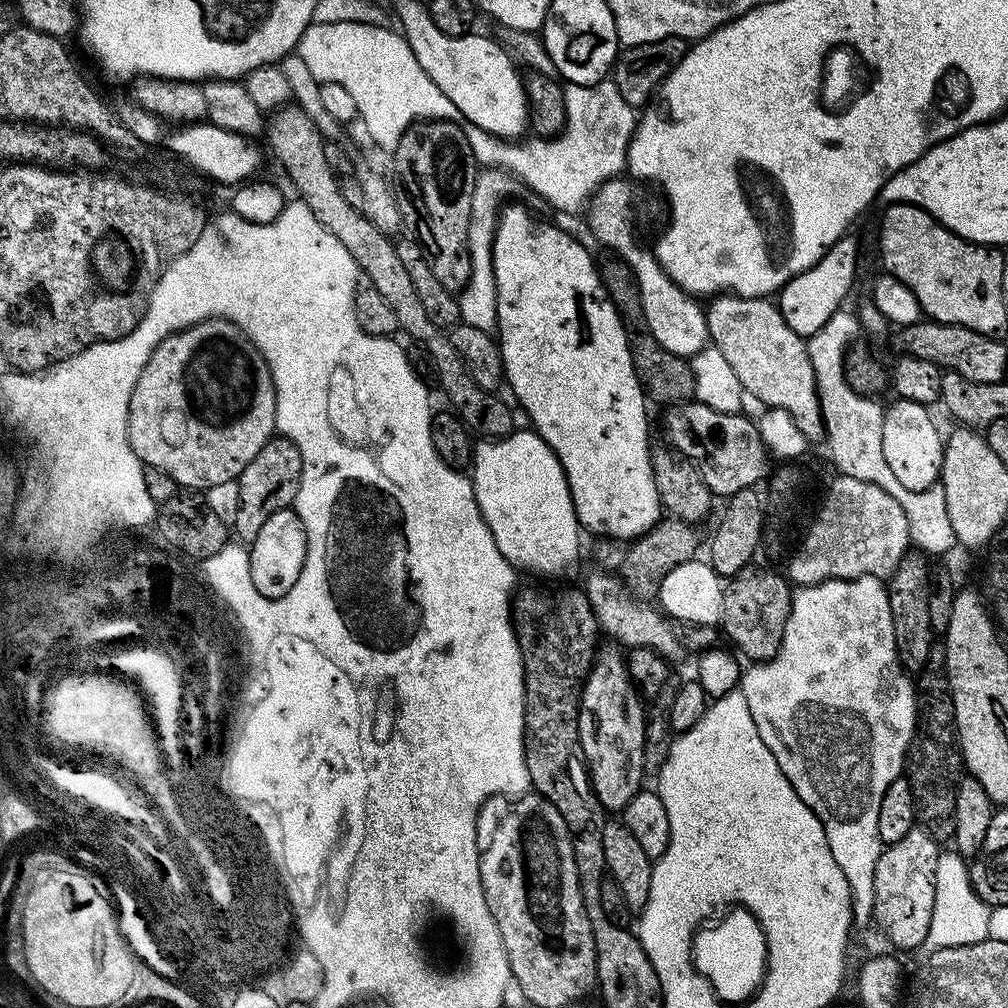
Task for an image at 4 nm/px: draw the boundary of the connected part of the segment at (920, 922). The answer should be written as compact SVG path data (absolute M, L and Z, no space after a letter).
M917 826L910 830L910 834L906 834L906 838L887 845L880 853L874 870L874 914L872 919L875 927L880 927L881 934L896 948L919 948L920 950L925 947L934 911L936 890L934 870L938 870L938 858L941 851L942 848L938 841L925 828Z

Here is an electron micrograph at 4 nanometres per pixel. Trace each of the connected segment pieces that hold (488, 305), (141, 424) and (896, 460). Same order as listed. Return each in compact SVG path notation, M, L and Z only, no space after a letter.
M485 167L476 173L474 198L470 206L470 234L468 235L470 278L468 285L463 288L462 295L459 297L460 319L470 326L478 326L478 330L486 330L491 333L497 331L496 279L492 265L492 243L496 237L496 222L502 211L502 205L509 199L507 196L515 188L518 188L517 181L498 168Z
M204 320L166 337L150 354L150 362L130 394L128 437L132 449L145 466L170 474L184 490L207 490L218 482L239 480L242 470L275 432L276 387L270 366L253 340L229 320Z
M897 399L892 406L887 405L884 411L883 428L878 434L878 448L886 458L886 464L894 473L894 478L907 489L922 490L929 488L939 479L941 462L944 460L943 437L940 436L925 405Z

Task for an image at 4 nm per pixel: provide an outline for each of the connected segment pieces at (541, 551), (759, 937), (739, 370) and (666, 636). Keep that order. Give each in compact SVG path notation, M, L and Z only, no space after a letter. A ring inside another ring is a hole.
M516 430L513 431L512 435L503 438L481 439L474 448L474 455L470 465L470 479L476 489L476 501L480 507L482 518L486 522L488 529L492 532L492 537L498 546L498 550L502 550L502 554L508 559L508 563L512 565L513 569L521 570L520 568L525 568L526 571L537 572L540 576L556 576L559 572L564 572L567 568L574 567L576 559L579 558L580 554L582 556L582 529L579 520L576 518L574 502L568 489L568 479L562 470L560 459L554 454L554 450L550 450L550 446L536 431L527 431L520 432L520 430Z
M740 909L740 916L732 916L728 922L724 922L716 930L708 930L698 938L698 950L694 950L694 970L700 972L702 978L707 978L710 988L718 988L720 994L728 998L740 998L744 996L754 982L758 980L758 974L764 974L766 967L766 949L764 947L764 931L758 928L750 910ZM734 946L734 958L726 956L728 948ZM720 978L732 982L720 982Z
M717 294L711 297L710 303L707 305L706 315L708 318L708 339L718 350L722 350L722 354L726 357L726 362L730 362L730 366L734 369L734 375L738 378L738 382L742 385L745 393L749 397L752 396L756 400L761 400L762 405L769 408L781 407L790 414L790 418L794 420L794 425L805 435L809 442L815 442L816 439L821 439L824 436L824 419L820 413L820 399L816 393L816 379L814 378L814 366L810 362L810 354L808 353L808 345L805 337L795 333L794 330L787 325L786 319L780 313L779 308L771 299L763 296L733 296L731 294Z
M592 570L588 581L582 584L584 593L590 598L590 606L594 610L597 622L600 623L601 633L605 637L613 636L617 645L629 648L649 648L662 654L669 662L680 660L686 656L686 649L678 639L678 632L671 628L673 625L666 619L665 613L651 603L637 600L629 592L619 575L611 571Z

